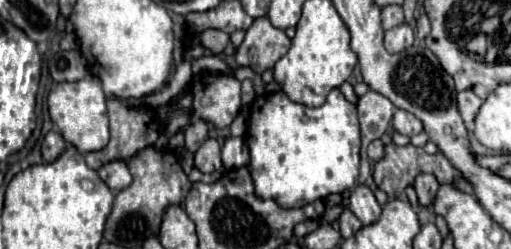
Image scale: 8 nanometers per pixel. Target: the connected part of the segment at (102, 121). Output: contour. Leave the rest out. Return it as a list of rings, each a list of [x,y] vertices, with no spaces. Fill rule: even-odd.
[[[88,74],[78,82],[62,82],[48,96],[48,110],[52,122],[60,128],[66,142],[74,144],[78,152],[94,152],[108,144],[108,114],[106,114],[106,96],[102,84],[96,76]]]

